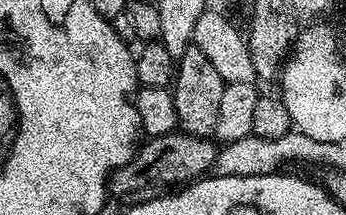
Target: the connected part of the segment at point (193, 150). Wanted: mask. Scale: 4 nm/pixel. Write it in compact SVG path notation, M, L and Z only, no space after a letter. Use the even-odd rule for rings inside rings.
M174 132L158 134L145 141L134 149L133 158L127 160L127 164L123 164L109 175L107 186L112 193L114 190L117 194L133 194L136 190L143 189L149 181L185 184L206 175L217 162L219 146L212 137L200 138L194 134Z

